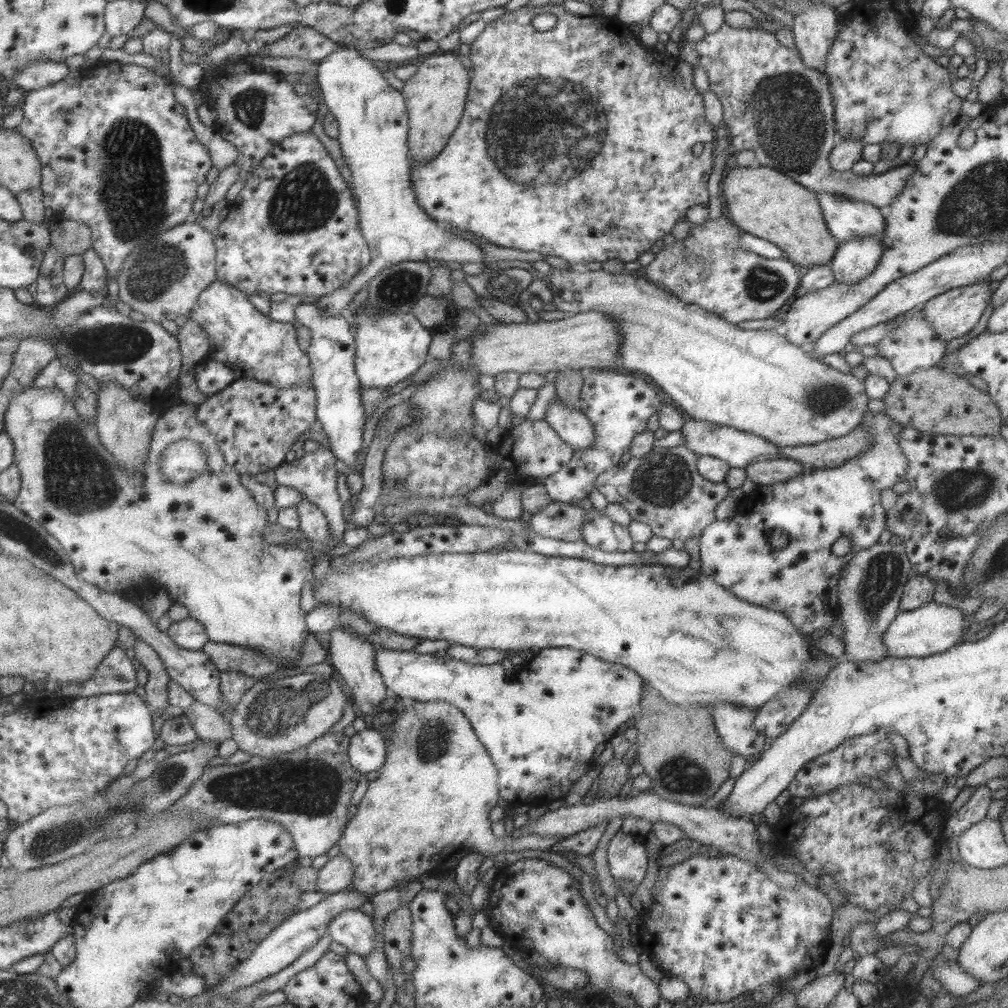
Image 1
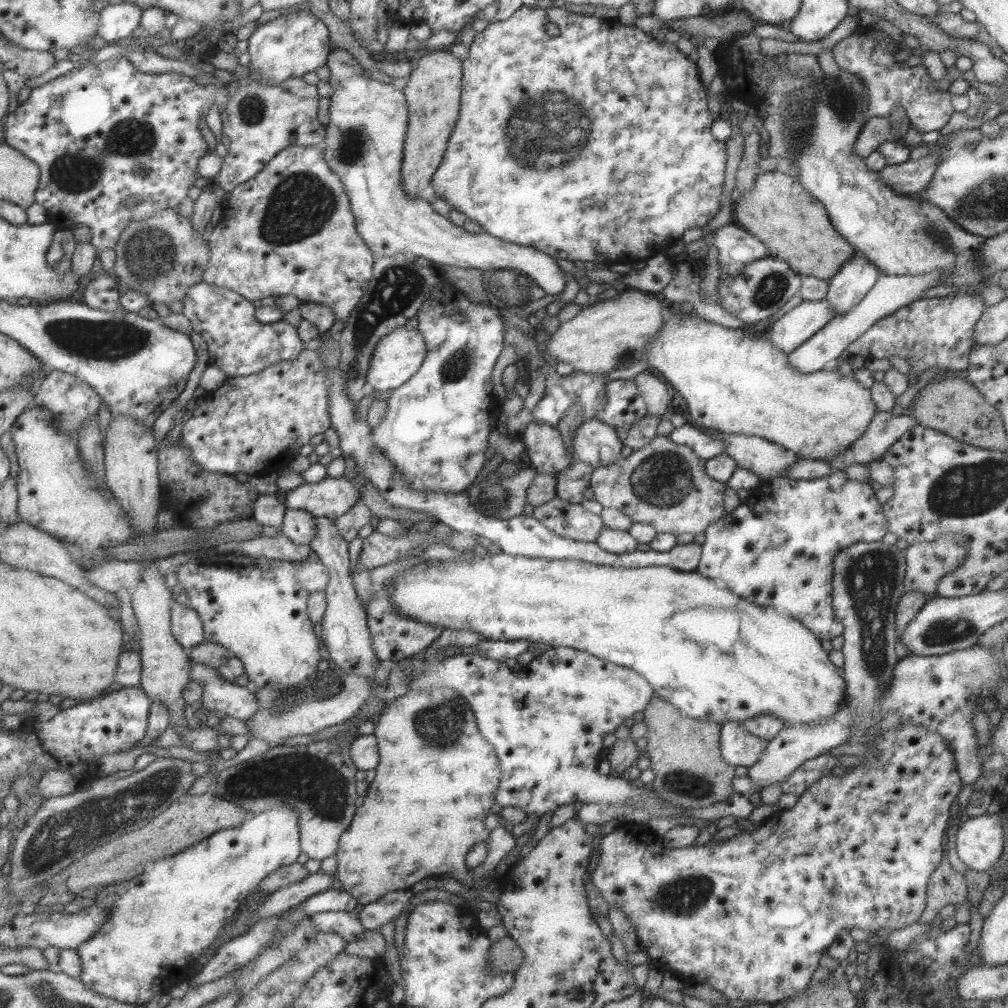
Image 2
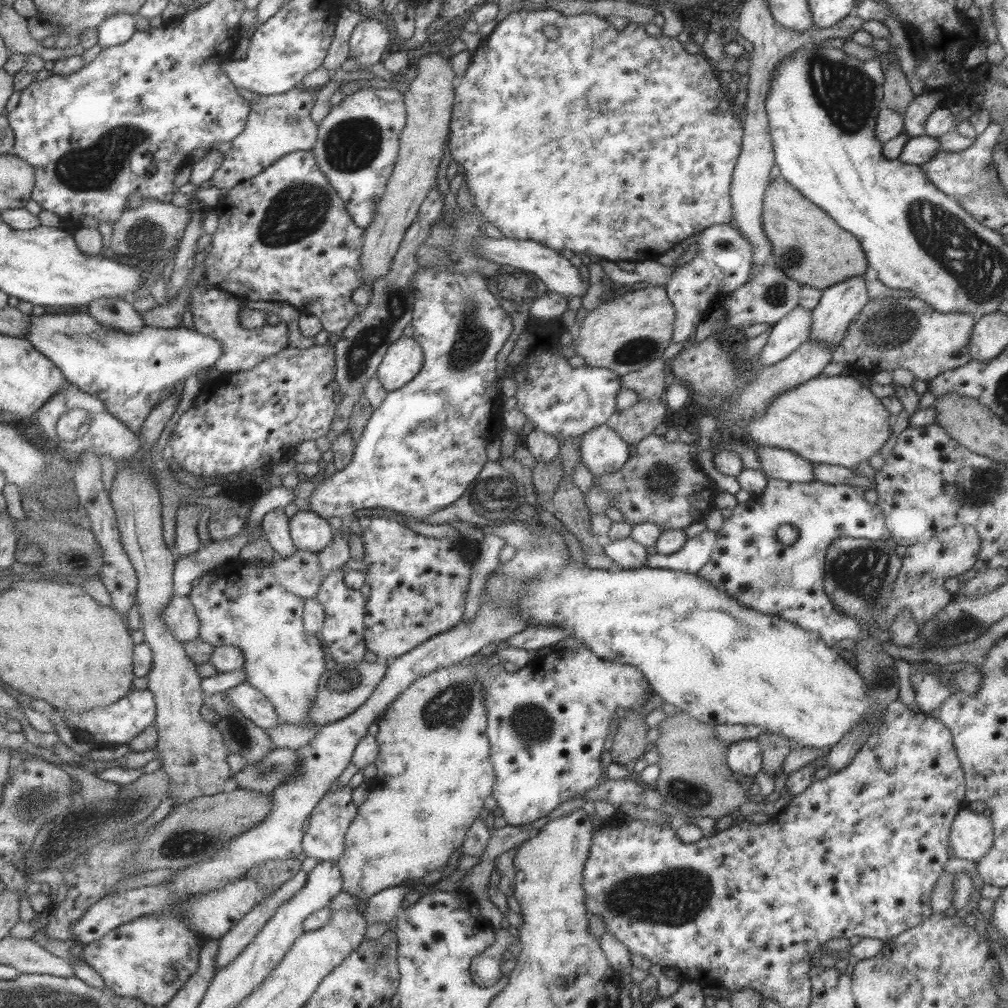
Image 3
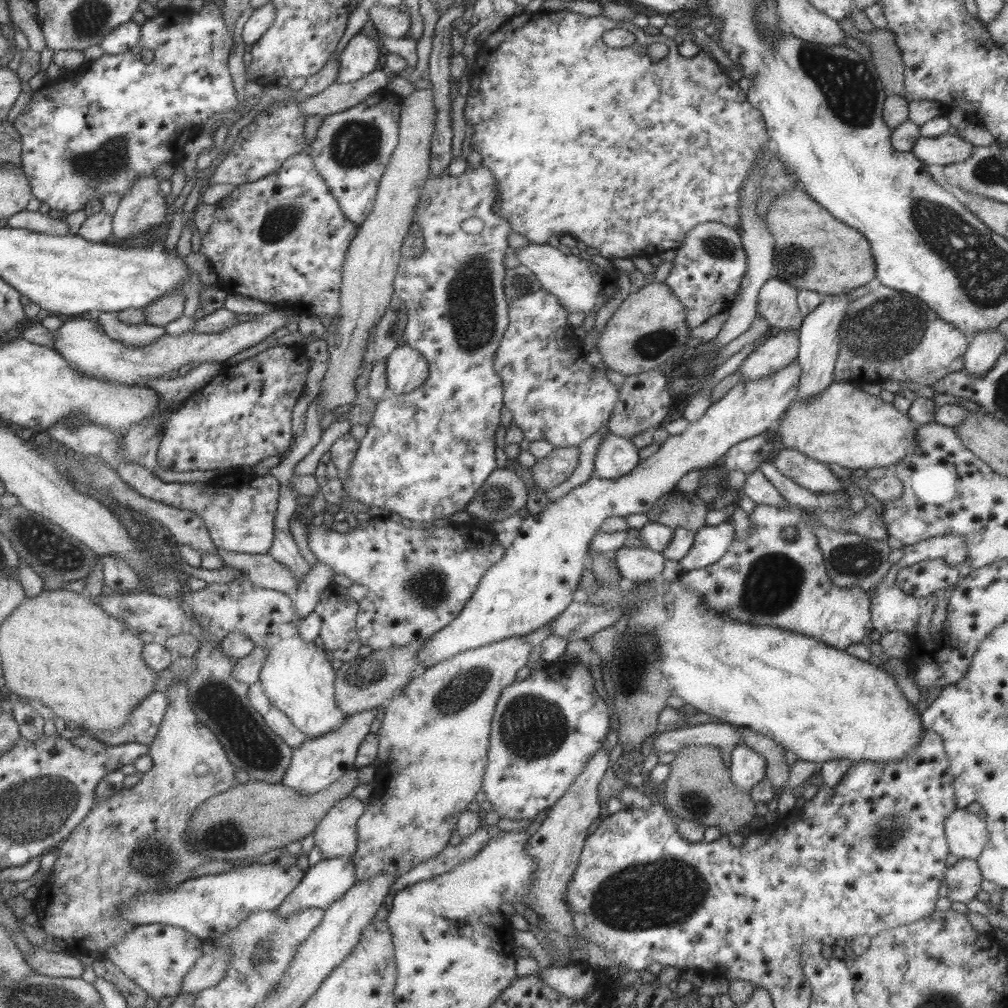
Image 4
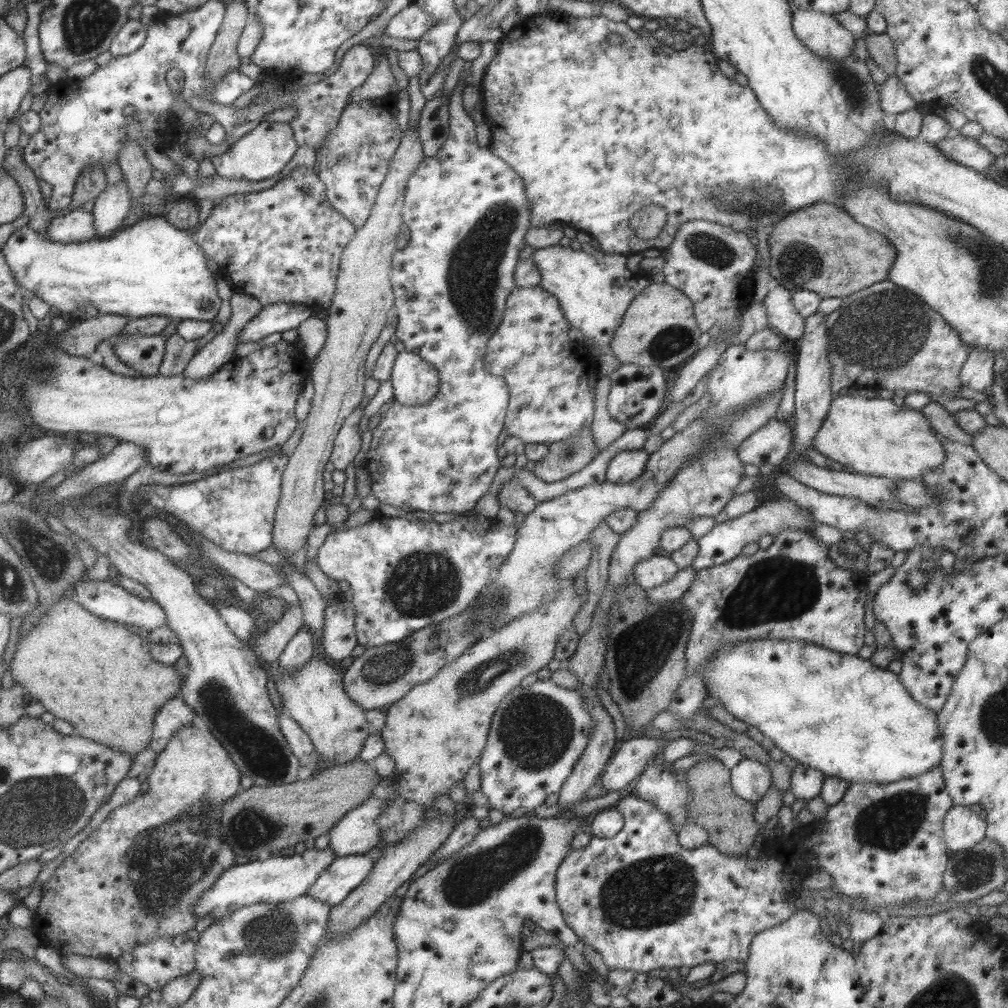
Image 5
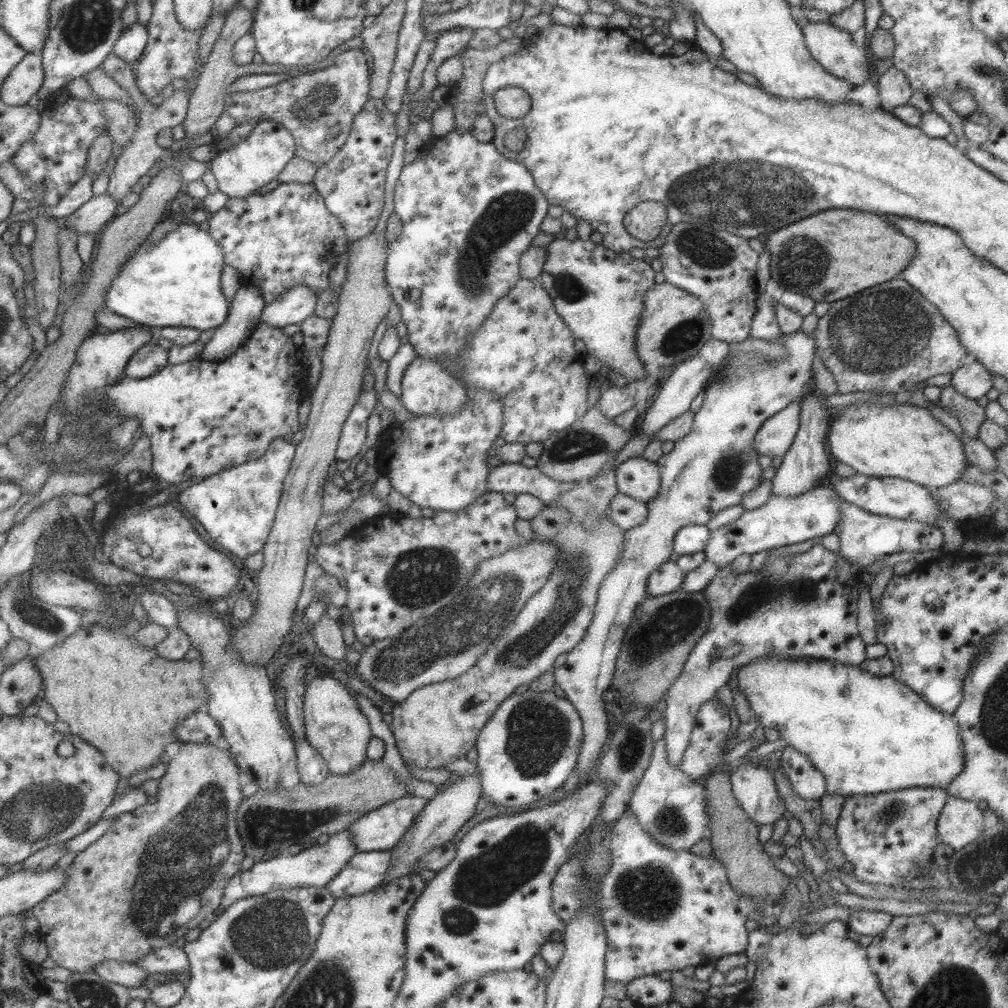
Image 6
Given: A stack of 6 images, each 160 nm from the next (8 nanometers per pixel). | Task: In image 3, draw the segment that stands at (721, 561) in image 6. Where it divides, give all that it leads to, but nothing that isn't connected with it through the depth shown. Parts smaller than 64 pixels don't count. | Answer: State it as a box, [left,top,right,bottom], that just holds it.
[645,530,715,574]

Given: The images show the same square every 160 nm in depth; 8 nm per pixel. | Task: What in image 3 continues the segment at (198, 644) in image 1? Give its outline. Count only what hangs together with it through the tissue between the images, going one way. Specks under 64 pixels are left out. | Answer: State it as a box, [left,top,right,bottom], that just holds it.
[162,594,200,643]

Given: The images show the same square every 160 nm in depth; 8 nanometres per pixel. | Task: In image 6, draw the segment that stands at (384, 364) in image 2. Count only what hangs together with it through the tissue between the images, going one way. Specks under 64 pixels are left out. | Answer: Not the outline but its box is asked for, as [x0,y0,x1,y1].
[400,357,467,417]

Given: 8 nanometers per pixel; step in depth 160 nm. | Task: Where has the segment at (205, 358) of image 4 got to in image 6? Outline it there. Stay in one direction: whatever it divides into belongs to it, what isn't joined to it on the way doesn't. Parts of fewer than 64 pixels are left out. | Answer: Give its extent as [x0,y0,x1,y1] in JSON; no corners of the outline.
[260,286,317,328]

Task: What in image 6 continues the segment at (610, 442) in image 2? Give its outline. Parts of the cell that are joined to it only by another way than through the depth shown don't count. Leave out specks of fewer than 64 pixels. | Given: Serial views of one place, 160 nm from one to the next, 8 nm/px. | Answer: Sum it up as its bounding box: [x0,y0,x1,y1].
[614,456,660,504]

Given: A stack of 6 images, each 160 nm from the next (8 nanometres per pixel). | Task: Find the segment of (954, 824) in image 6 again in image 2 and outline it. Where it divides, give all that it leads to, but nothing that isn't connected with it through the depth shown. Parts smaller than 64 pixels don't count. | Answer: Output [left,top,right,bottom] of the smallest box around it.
[955,813,1003,870]

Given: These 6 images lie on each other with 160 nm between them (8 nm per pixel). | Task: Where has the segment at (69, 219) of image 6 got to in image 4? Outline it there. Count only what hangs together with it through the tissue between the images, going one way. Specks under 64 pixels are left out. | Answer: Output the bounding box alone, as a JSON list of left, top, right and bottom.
[6,209,69,235]

